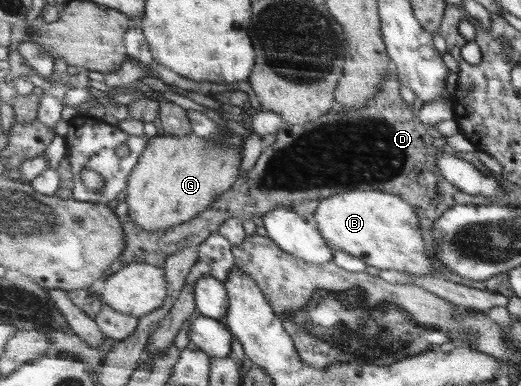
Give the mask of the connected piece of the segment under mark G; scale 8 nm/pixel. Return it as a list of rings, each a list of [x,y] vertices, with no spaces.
[[[224,132],[224,144],[198,136],[163,136],[150,138],[135,171],[128,177],[127,202],[131,221],[144,232],[160,232],[194,219],[200,212],[236,184],[240,172],[242,138]]]

